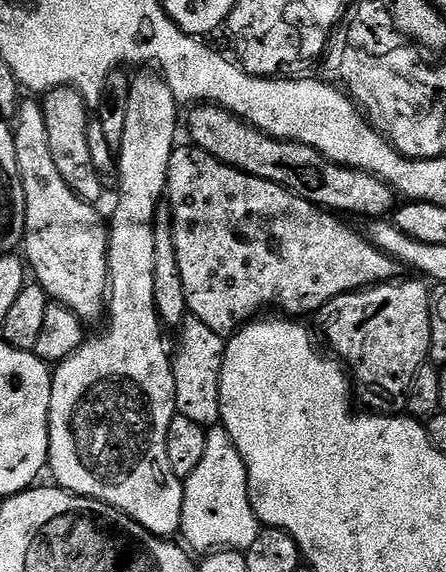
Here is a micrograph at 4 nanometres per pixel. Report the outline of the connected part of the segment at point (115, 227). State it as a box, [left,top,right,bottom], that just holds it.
[47,70,184,538]

